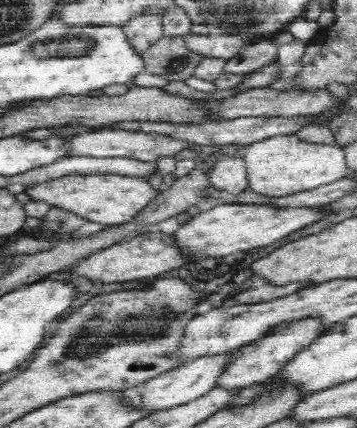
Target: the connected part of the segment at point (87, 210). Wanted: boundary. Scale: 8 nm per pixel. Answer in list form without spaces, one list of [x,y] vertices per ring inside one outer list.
[[[68,174],[41,182],[40,185],[28,185],[26,189],[26,193],[32,200],[44,201],[51,207],[74,212],[86,221],[95,221],[109,226],[130,223],[148,203],[152,203],[152,199],[156,199],[159,192],[160,189],[154,189],[152,183],[146,178],[116,174]]]

